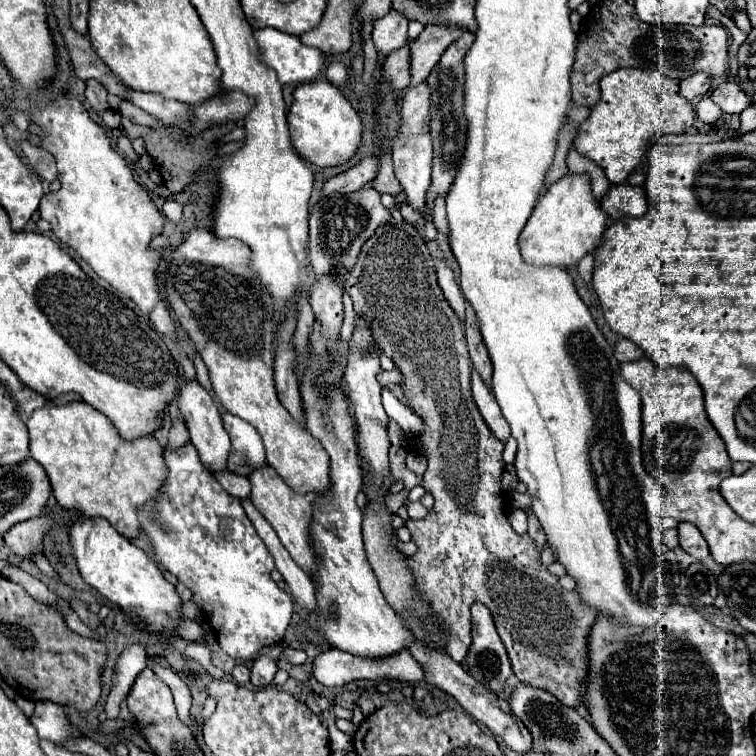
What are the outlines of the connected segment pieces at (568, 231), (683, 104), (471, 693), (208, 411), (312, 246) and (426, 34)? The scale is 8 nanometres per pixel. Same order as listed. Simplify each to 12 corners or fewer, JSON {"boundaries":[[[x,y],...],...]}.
{"boundaries":[[[585,174],[539,196],[519,236],[533,266],[577,266],[607,218]],[[619,68],[573,144],[623,184],[693,104],[659,70]],[[409,648],[427,682],[451,694],[517,754],[533,736],[507,700],[441,650]],[[197,380],[177,404],[209,472],[227,470],[231,442]],[[371,186],[321,198],[309,218],[315,276],[345,282],[365,240],[389,224]],[[425,26],[411,44],[411,84],[423,82],[465,28]]]}

